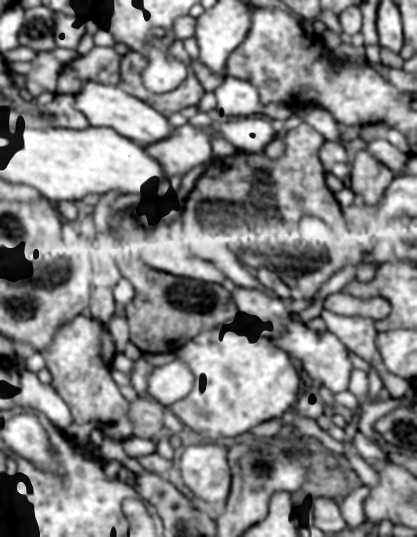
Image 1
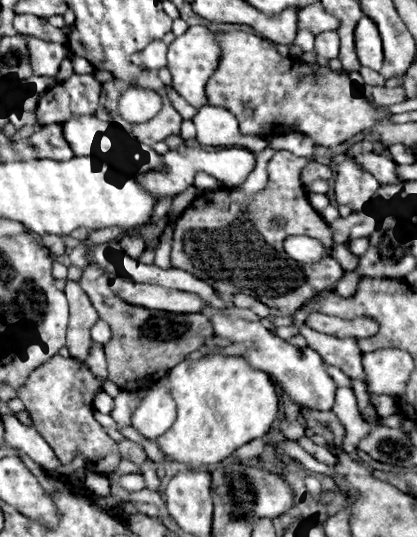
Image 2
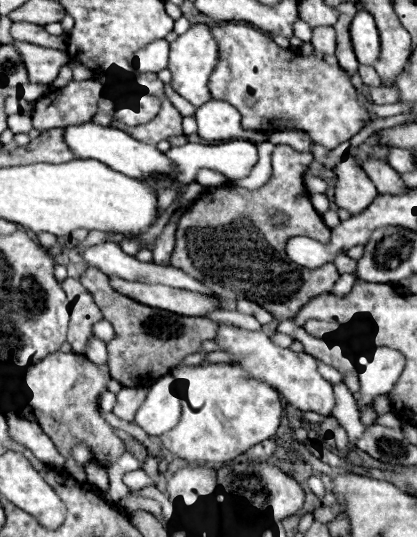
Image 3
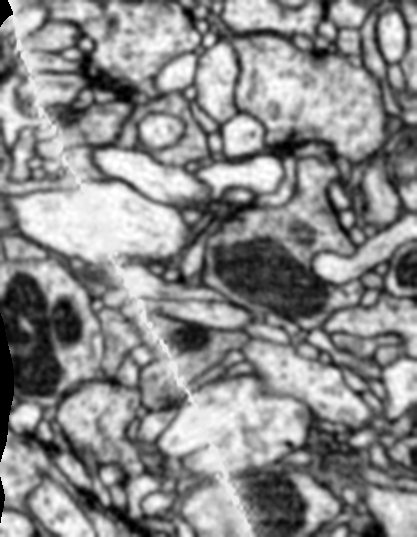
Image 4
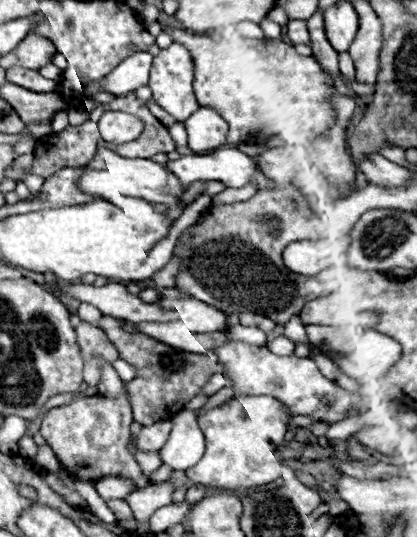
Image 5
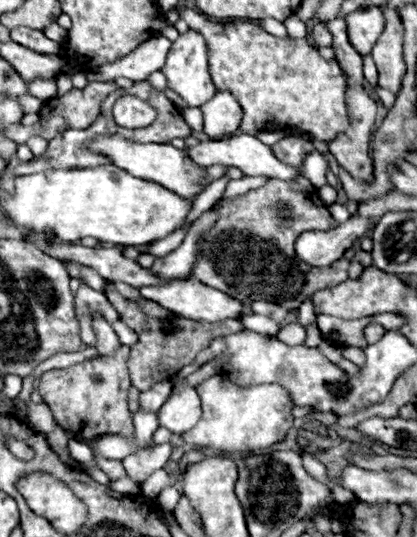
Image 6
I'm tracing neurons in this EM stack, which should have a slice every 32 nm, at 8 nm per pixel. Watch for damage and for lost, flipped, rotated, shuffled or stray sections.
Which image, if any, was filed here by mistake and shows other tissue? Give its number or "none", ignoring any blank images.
none

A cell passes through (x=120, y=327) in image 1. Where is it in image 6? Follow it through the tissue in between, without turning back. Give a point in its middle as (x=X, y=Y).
(x=107, y=341)

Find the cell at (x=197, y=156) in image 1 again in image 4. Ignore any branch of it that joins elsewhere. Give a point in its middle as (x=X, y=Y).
(x=265, y=174)

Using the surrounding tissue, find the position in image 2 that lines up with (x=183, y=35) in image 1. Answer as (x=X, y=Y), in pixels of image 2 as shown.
(x=157, y=63)

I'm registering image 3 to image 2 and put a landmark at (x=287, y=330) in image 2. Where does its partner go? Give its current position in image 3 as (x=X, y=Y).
(x=286, y=337)

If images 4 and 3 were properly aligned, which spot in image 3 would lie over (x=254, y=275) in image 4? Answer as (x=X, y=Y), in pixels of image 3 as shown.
(x=227, y=261)

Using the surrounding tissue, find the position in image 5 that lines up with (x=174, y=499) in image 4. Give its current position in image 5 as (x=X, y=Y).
(x=184, y=512)

